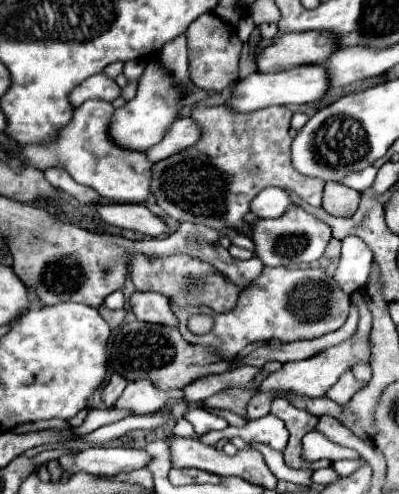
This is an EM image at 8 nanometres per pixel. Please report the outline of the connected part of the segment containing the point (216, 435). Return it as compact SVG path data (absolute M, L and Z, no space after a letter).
M267 414L263 418L257 418L257 420L247 420L247 424L239 426L239 428L229 426L225 430L209 432L199 440L204 444L215 446L222 439L231 440L235 436L243 438L249 444L253 444L253 442L267 444L267 446L271 446L273 450L279 450L279 452L285 450L287 440L289 440L289 432L287 432L285 424L273 414Z

